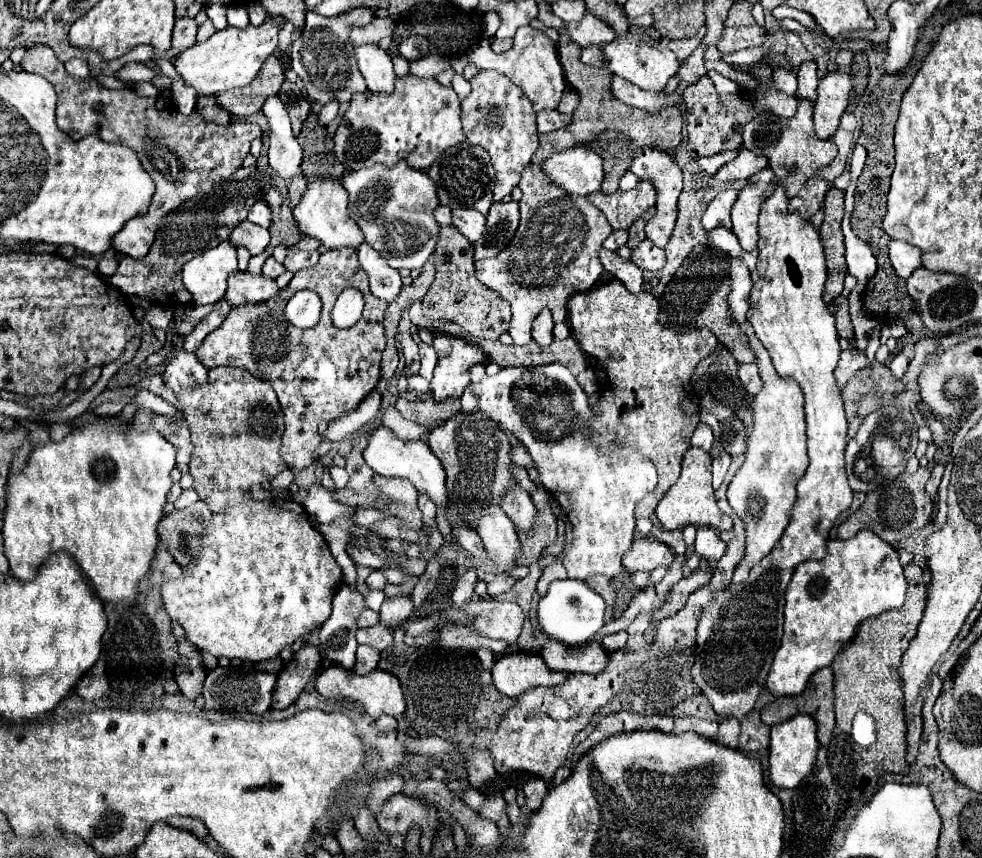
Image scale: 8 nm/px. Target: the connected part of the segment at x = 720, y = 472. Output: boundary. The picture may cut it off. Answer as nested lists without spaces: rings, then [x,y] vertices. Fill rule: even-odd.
[[[720,453],[718,457],[714,457],[712,461],[712,471],[714,471],[714,489],[718,489],[724,481],[724,475],[728,471],[730,465],[730,455],[728,453]]]

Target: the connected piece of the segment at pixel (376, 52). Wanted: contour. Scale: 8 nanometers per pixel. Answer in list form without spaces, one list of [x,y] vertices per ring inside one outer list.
[[[358,45],[356,59],[360,73],[366,79],[366,85],[372,93],[392,93],[396,73],[392,67],[392,59],[378,45]]]

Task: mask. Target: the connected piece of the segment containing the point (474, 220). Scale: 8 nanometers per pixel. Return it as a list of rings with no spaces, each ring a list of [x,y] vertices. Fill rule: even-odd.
[[[452,209],[452,219],[456,229],[470,241],[476,243],[484,235],[484,225],[486,225],[486,215],[474,209]]]

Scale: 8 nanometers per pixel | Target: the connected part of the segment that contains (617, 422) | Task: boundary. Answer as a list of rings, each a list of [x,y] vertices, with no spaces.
[[[616,279],[608,285],[576,293],[568,299],[572,337],[592,359],[600,381],[600,399],[596,403],[596,411],[590,411],[586,393],[578,385],[576,377],[568,371],[568,367],[560,363],[538,367],[504,367],[494,377],[484,377],[482,381],[470,383],[470,389],[478,399],[478,407],[502,429],[520,439],[520,443],[534,459],[534,465],[540,473],[540,483],[558,499],[566,517],[570,519],[574,539],[564,559],[564,567],[570,579],[588,579],[592,575],[614,579],[622,573],[622,557],[632,545],[634,535],[634,507],[636,517],[650,517],[654,513],[658,501],[680,477],[682,455],[690,447],[690,437],[700,423],[696,413],[682,411],[682,401],[690,397],[690,377],[696,365],[706,359],[710,351],[714,351],[718,339],[708,329],[668,329],[658,321],[658,313],[660,301],[652,293],[640,292],[634,295]]]

